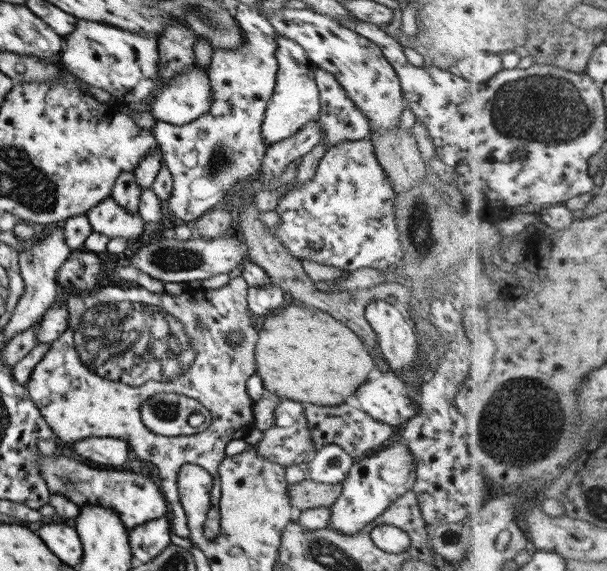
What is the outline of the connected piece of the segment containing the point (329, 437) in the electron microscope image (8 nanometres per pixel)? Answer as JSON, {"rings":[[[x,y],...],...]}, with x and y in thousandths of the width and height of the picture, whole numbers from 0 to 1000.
{"rings":[[[504,706],[499,709],[498,722],[501,722],[511,769],[517,776],[517,790],[527,788],[534,778],[554,778],[573,799],[593,799],[593,795],[623,788],[636,774],[636,767],[643,764],[644,757],[641,744],[610,734],[598,718],[580,715],[567,706],[554,711]]]}

